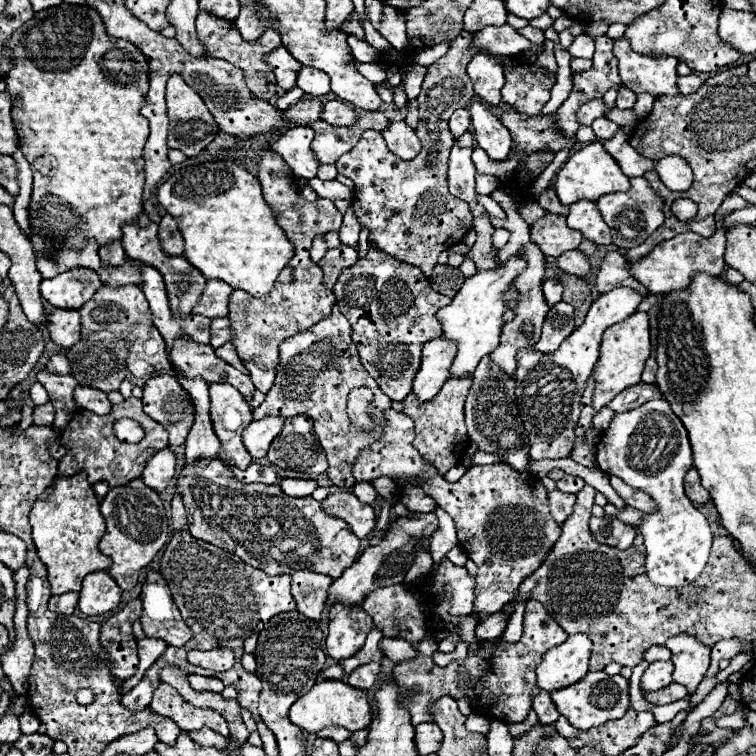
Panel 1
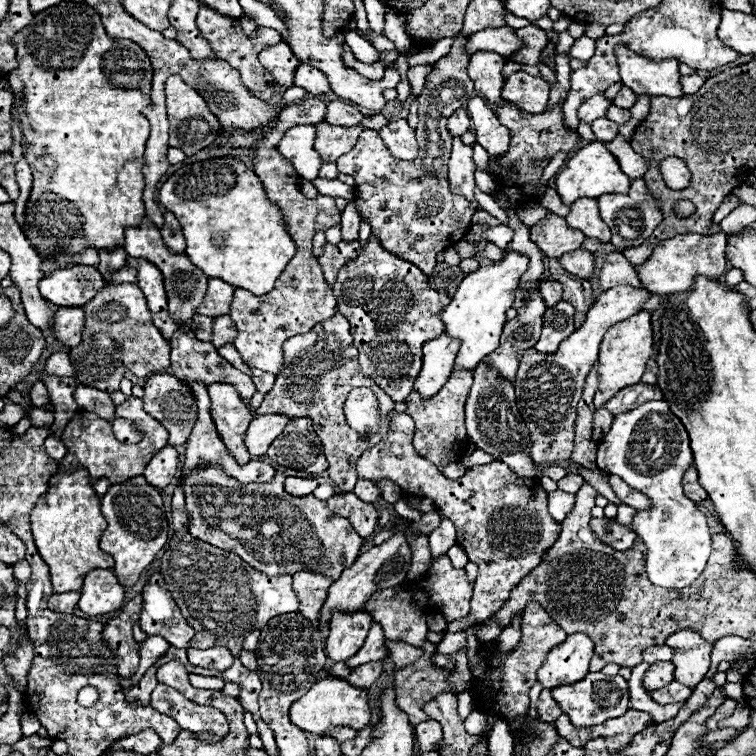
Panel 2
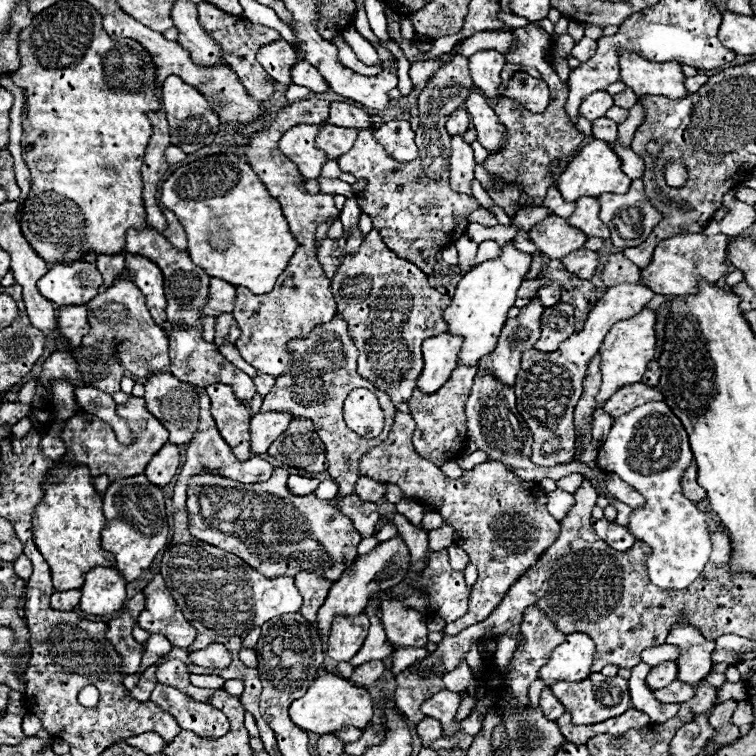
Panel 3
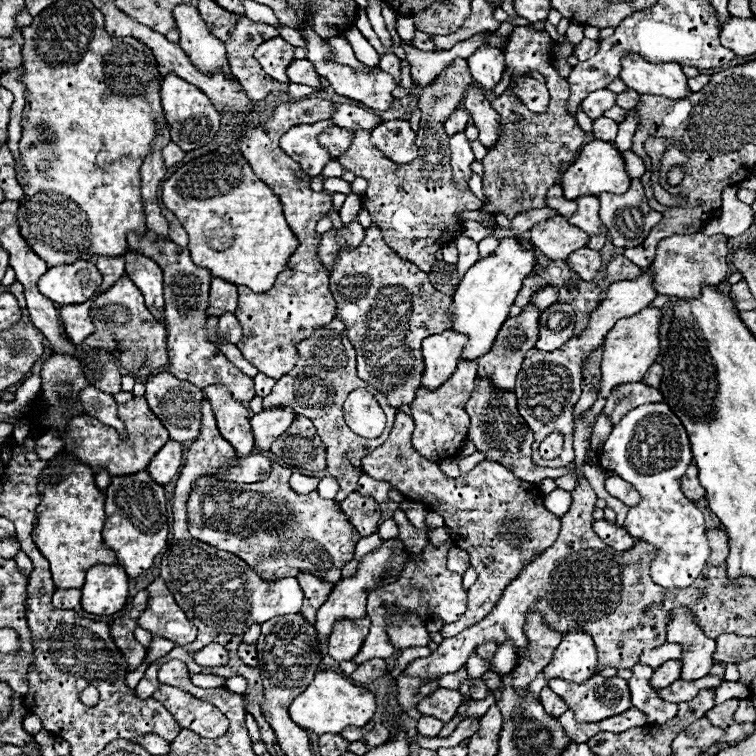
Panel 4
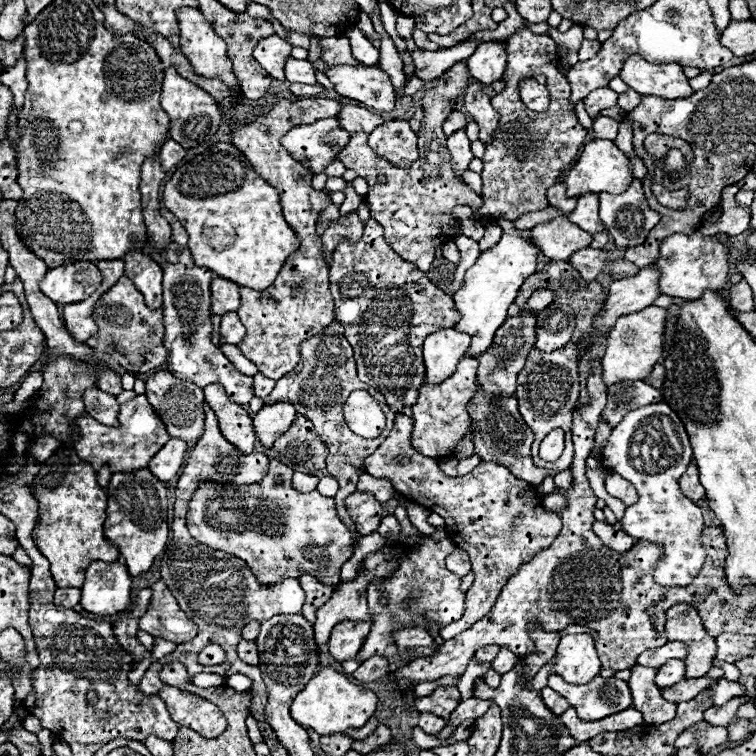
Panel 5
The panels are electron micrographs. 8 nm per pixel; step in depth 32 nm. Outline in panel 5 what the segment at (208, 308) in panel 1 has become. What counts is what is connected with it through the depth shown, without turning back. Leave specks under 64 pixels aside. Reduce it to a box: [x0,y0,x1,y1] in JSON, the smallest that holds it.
[210,278,240,316]

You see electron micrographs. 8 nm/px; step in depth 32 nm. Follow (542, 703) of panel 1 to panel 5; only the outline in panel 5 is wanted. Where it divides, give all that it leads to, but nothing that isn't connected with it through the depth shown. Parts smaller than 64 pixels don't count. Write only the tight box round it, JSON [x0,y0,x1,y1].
[540,686,568,716]

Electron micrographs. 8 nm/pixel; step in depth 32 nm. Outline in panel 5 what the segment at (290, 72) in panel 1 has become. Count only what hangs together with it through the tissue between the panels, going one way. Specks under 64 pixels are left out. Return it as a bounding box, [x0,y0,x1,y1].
[254,36,292,80]

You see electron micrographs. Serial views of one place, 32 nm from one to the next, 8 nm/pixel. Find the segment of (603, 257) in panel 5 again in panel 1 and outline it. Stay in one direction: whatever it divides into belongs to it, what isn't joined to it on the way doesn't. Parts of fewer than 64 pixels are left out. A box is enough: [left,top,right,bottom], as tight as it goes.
[556,252,590,276]

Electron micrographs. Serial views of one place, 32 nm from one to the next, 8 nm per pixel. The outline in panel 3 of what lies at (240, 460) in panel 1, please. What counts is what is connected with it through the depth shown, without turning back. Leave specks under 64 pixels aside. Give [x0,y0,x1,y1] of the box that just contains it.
[206,384,252,460]

